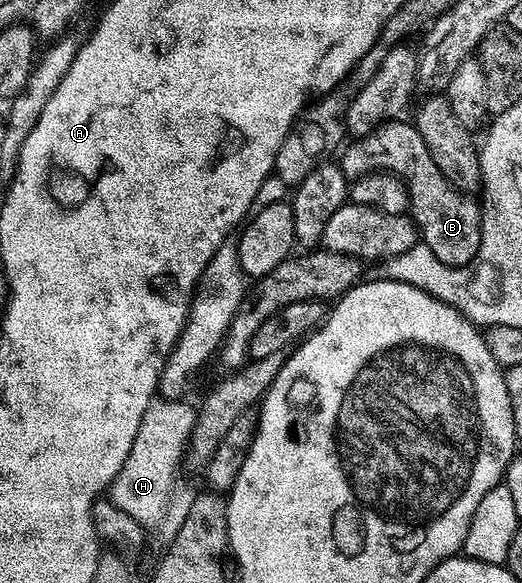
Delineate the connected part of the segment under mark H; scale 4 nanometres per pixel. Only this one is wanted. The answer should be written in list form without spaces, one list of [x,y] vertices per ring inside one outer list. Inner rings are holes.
[[[156,397],[145,409],[145,417],[141,417],[141,425],[137,425],[137,437],[133,437],[133,449],[129,449],[129,457],[125,457],[125,465],[111,482],[109,500],[133,517],[144,529],[152,527],[170,541],[177,533],[183,520],[184,504],[171,503],[171,494],[175,491],[175,478],[179,475],[179,461],[184,459],[195,428],[197,411],[187,401]]]

